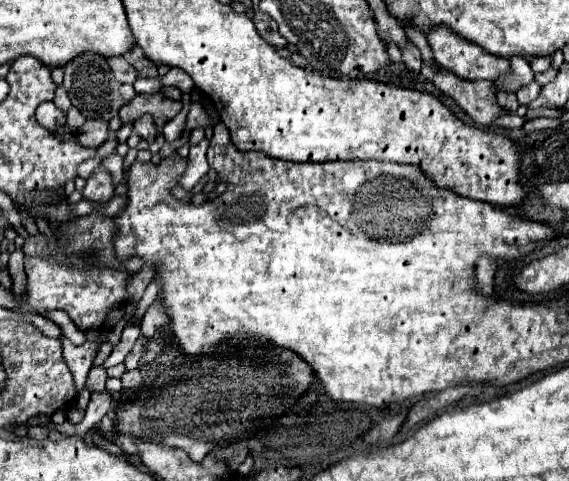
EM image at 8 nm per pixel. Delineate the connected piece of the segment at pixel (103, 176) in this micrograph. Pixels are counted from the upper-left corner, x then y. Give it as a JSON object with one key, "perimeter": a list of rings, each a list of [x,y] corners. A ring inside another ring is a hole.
{"perimeter":[[[104,166],[94,168],[90,178],[86,180],[82,196],[84,196],[84,200],[94,202],[94,204],[106,204],[114,196],[112,176],[110,176],[110,172]]]}

